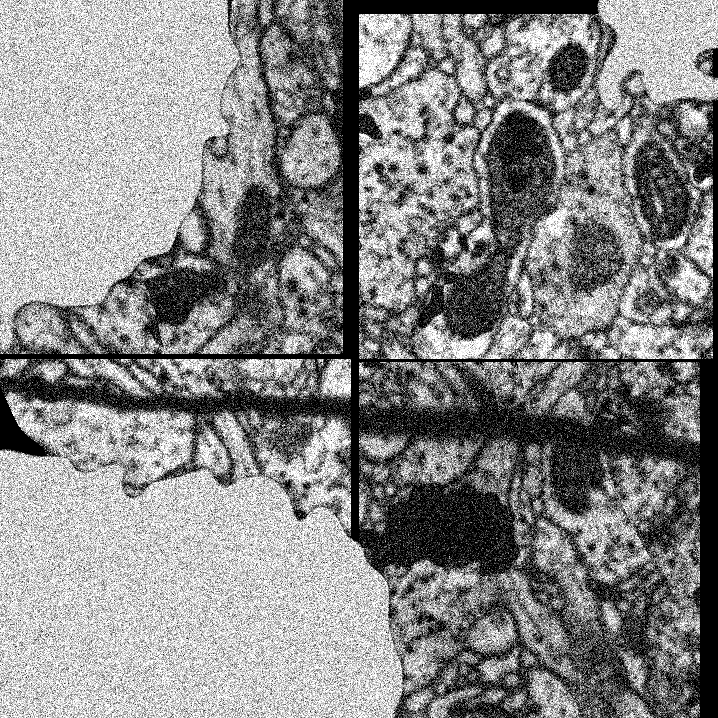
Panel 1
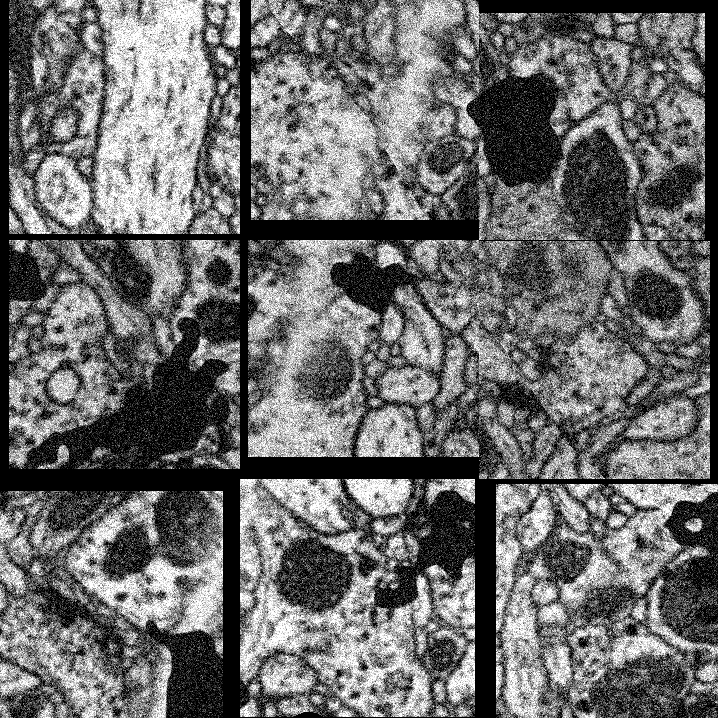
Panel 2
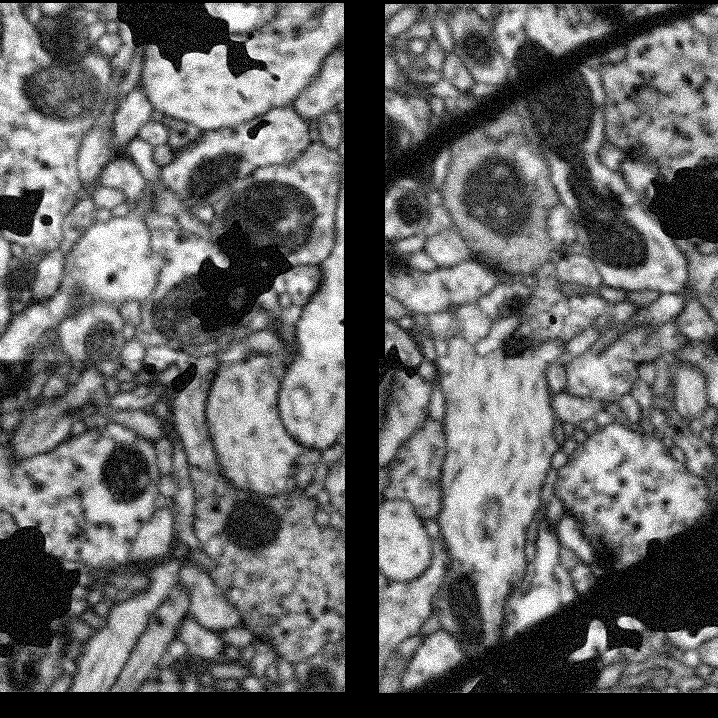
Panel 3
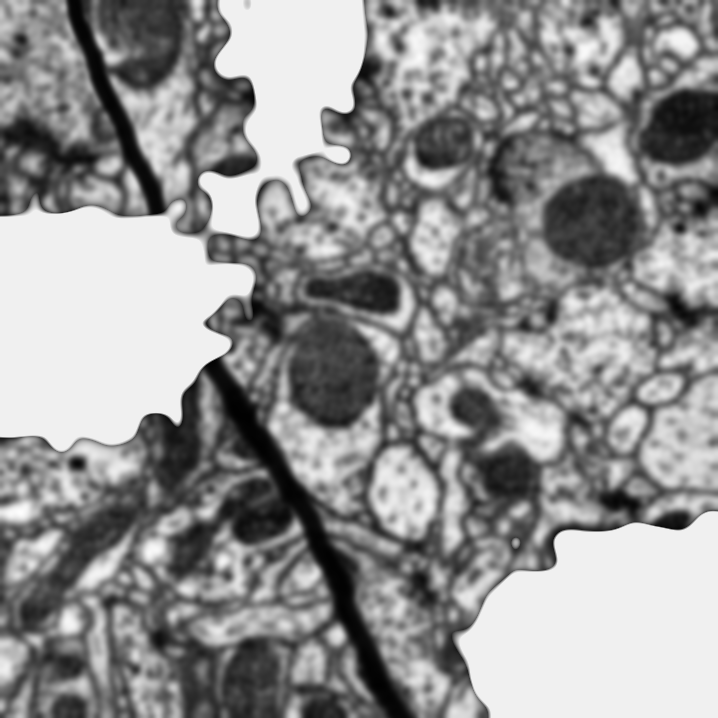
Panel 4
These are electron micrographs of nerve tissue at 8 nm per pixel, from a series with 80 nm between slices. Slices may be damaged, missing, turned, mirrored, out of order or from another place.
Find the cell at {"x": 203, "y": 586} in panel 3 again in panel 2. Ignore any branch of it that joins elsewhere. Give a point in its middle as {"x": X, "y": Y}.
{"x": 284, "y": 676}

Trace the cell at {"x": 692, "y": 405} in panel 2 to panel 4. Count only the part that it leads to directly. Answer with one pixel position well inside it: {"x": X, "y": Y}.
{"x": 661, "y": 388}

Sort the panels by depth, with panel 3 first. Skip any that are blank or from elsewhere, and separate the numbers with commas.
3, 1, 2, 4

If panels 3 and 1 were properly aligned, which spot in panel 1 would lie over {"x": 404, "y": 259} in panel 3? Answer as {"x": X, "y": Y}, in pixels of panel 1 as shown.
{"x": 682, "y": 318}

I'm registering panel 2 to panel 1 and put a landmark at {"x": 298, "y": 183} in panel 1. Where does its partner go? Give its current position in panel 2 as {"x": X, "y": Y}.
{"x": 80, "y": 220}

